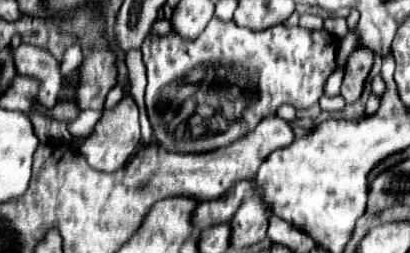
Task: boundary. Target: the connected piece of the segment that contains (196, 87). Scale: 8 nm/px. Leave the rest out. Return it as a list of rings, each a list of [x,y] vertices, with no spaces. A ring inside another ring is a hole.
[[[213,16],[203,34],[193,40],[183,38],[177,32],[167,36],[149,32],[141,52],[147,66],[145,106],[157,144],[171,152],[209,152],[245,136],[263,118],[275,114],[281,104],[293,104],[297,110],[317,104],[325,94],[325,78],[335,70],[337,38],[327,30],[287,28],[283,24],[255,32],[237,26],[233,20],[223,22]],[[243,76],[253,76],[255,82],[249,84]]]

